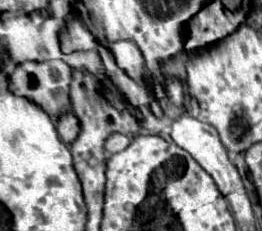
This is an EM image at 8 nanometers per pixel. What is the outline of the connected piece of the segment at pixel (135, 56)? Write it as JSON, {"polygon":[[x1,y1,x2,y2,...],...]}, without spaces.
{"polygon":[[116,41,116,43,108,45,108,49,114,53,116,65,120,69,124,69,130,79,134,79,136,83,144,83,144,79,142,79,142,75,144,75,144,57,142,57,140,49,136,47,136,43]]}

